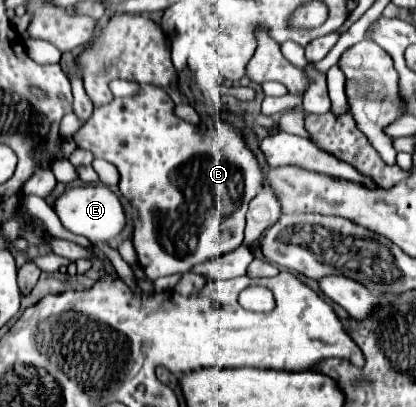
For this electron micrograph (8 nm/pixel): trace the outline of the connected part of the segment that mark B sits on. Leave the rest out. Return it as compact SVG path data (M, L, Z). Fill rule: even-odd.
M144 84L134 98L114 98L104 106L96 106L90 120L74 134L74 142L90 150L94 158L116 164L120 172L120 192L138 212L138 226L132 242L140 266L150 280L188 272L192 266L226 254L242 244L248 204L260 192L264 172L254 152L246 146L246 138L238 126L224 122L218 124L216 130L210 130L202 124L180 120L174 116L170 96L158 86Z

